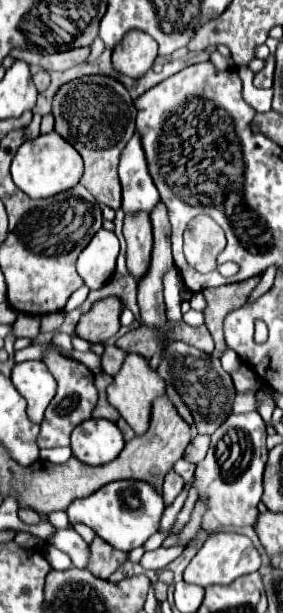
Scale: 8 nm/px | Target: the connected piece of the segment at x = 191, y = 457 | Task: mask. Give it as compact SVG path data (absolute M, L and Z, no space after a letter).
M197 436L195 440L191 440L183 458L191 464L199 464L205 456L207 456L207 450L209 450L209 444L211 444L211 438L209 436Z

